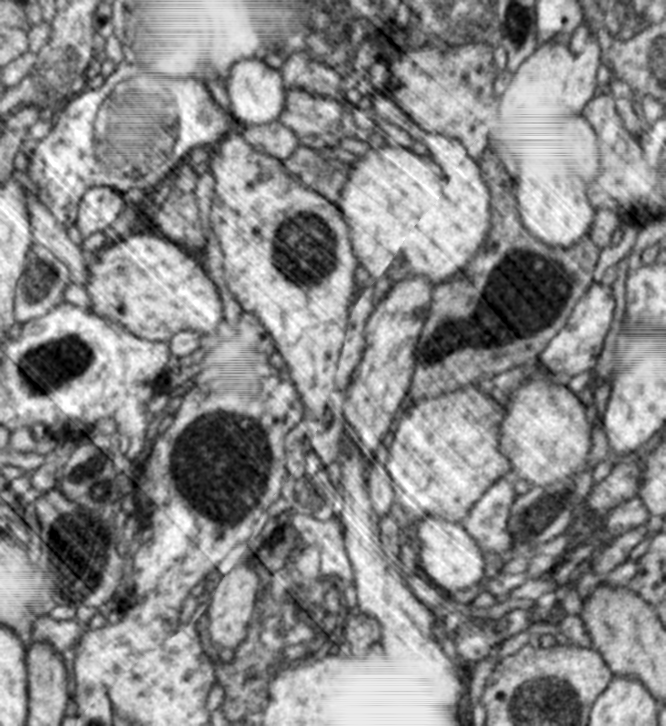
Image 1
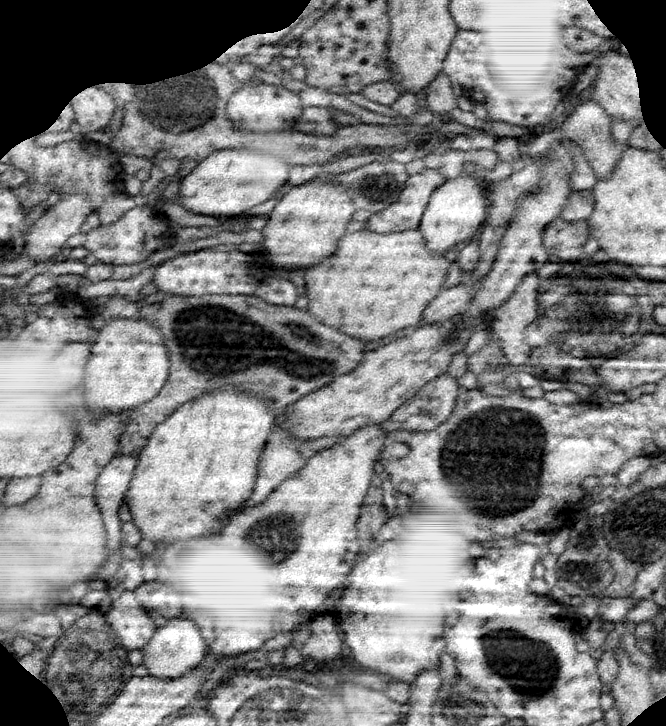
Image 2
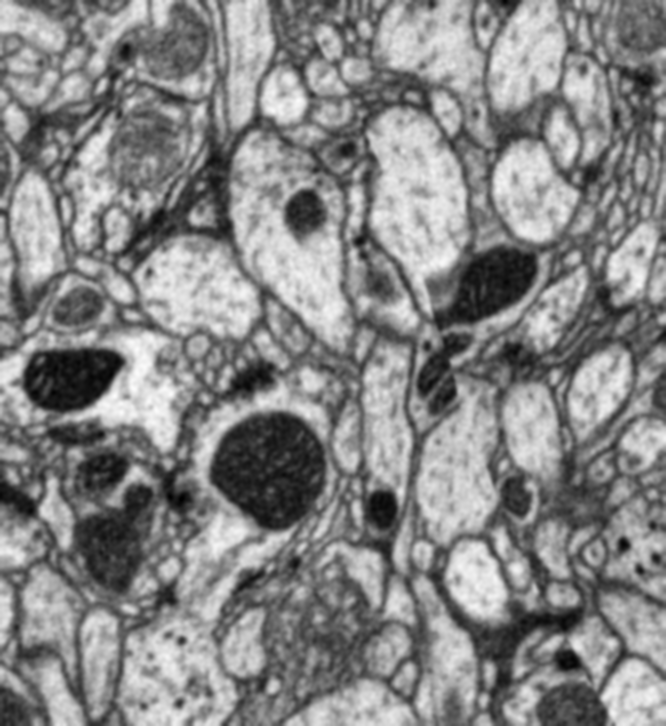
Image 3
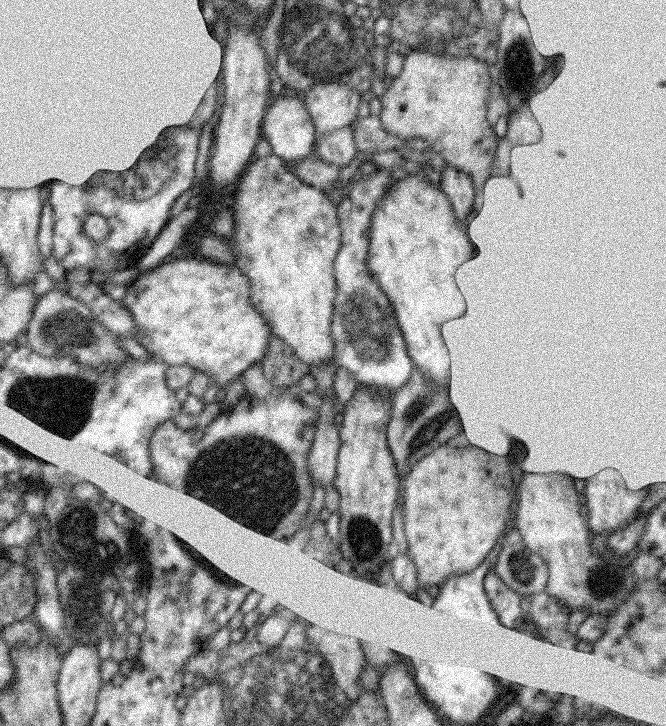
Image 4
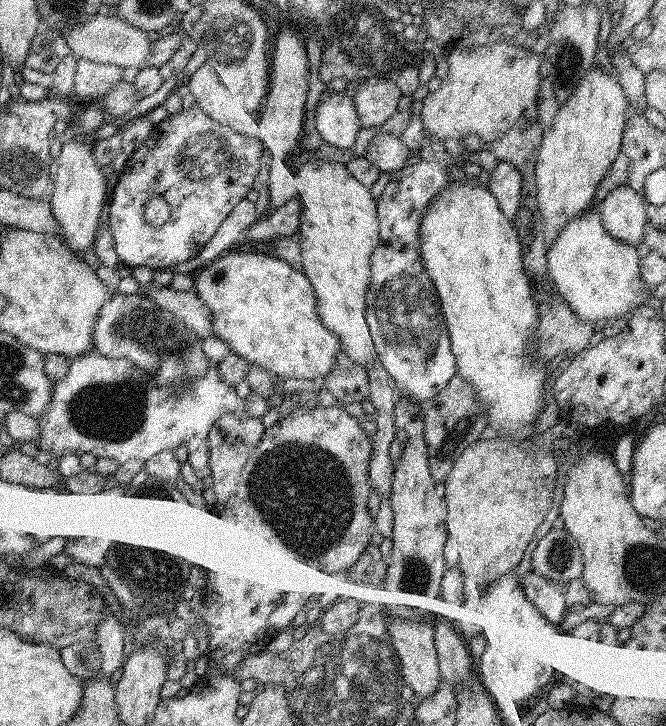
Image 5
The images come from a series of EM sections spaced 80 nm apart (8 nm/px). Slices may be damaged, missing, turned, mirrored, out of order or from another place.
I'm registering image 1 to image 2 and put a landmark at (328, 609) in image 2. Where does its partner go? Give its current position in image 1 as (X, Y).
(207, 244)

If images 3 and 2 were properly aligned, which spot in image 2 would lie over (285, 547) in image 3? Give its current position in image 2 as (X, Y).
(546, 396)

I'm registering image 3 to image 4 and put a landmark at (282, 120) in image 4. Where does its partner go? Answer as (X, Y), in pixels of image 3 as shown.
(283, 92)

